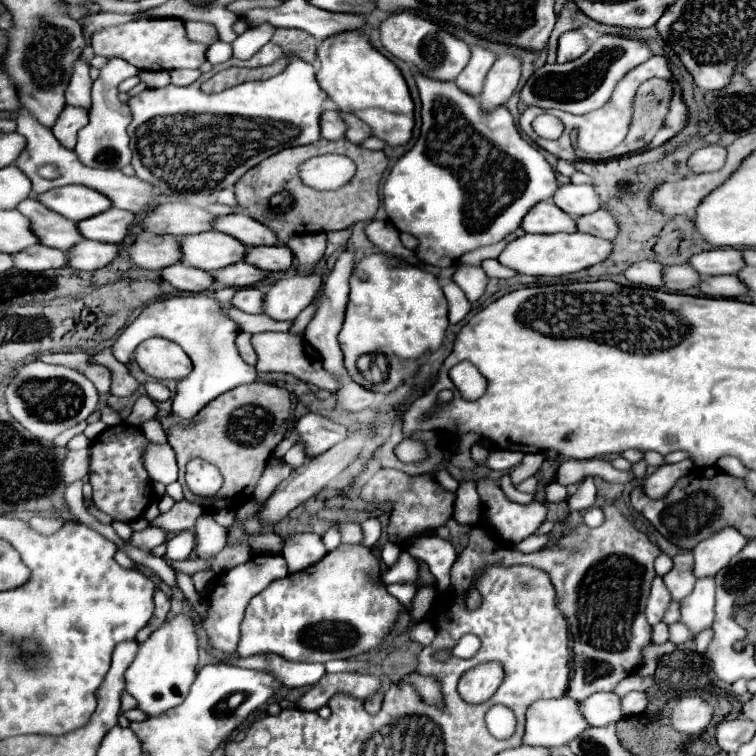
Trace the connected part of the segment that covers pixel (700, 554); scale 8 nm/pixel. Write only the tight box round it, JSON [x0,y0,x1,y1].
[694,528,748,576]

